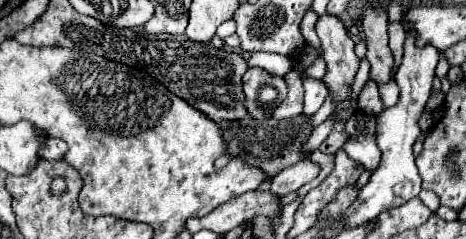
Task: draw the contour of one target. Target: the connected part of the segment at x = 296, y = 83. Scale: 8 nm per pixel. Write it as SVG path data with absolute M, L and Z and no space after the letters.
M292 69L284 78L288 86L287 97L280 103L280 106L276 108L276 112L272 113L272 117L278 120L290 119L303 112L303 75Z

